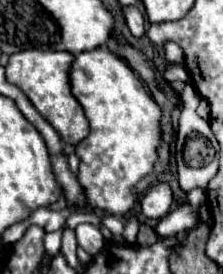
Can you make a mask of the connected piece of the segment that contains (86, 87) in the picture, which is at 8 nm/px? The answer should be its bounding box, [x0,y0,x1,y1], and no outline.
[69,46,161,216]

